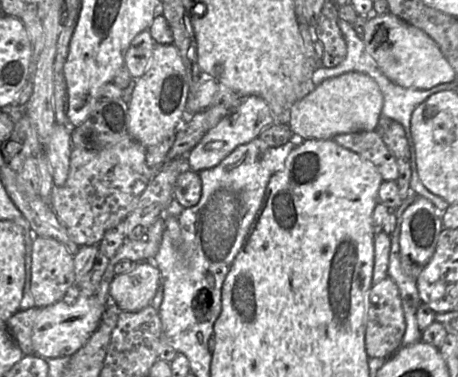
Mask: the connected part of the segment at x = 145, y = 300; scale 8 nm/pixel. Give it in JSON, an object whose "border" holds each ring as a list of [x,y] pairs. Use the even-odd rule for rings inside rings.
{"border":[[[152,261],[133,264],[131,269],[116,275],[109,284],[108,298],[122,312],[138,312],[148,306],[156,295],[160,285],[160,272]]]}

